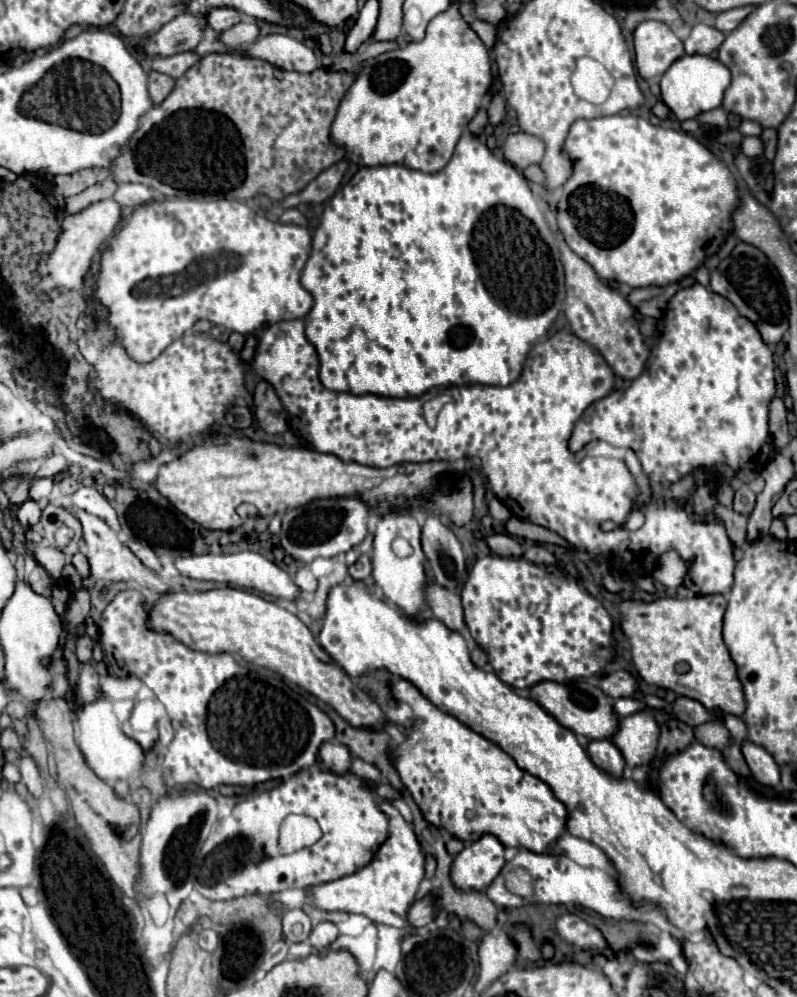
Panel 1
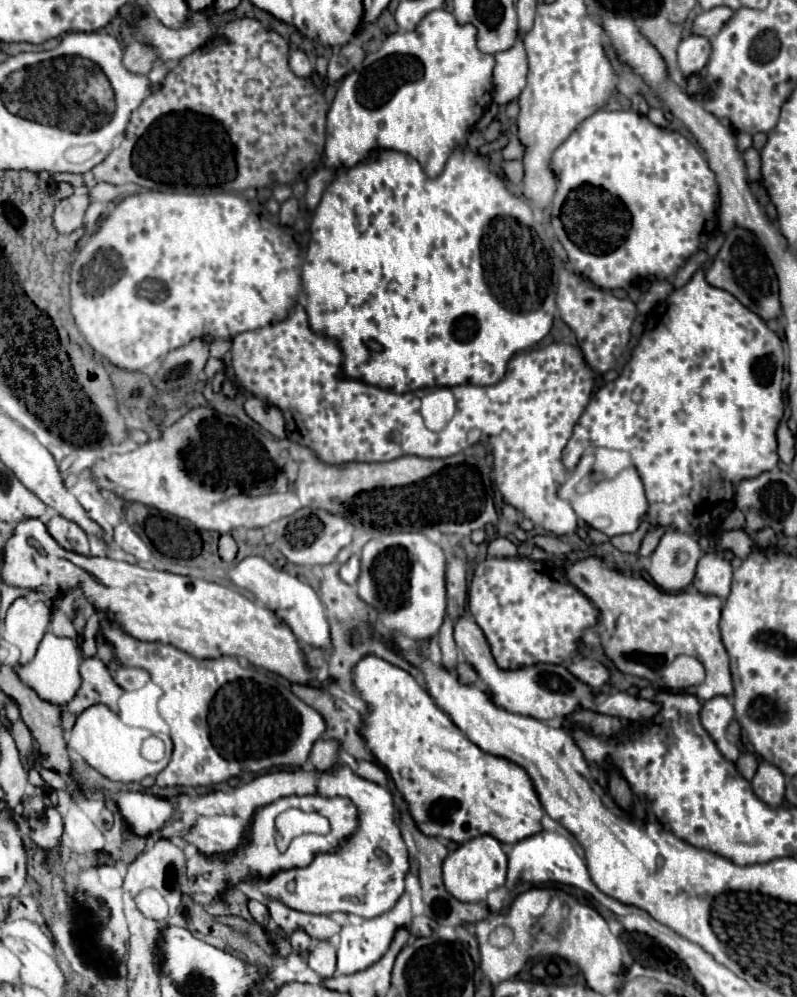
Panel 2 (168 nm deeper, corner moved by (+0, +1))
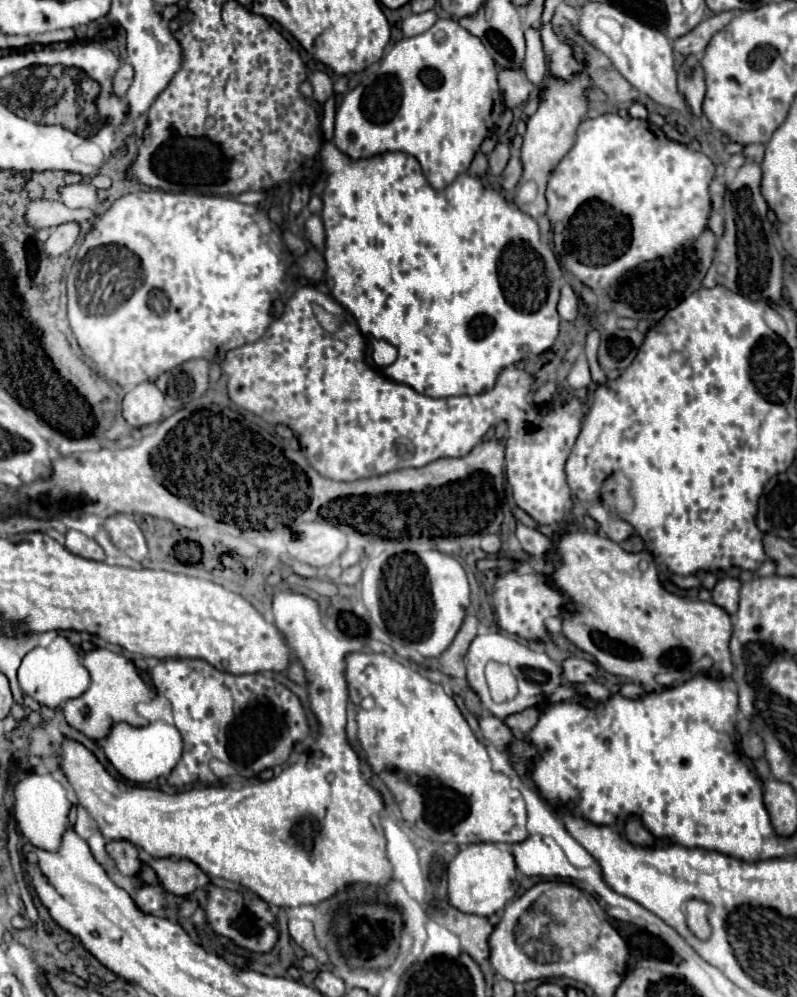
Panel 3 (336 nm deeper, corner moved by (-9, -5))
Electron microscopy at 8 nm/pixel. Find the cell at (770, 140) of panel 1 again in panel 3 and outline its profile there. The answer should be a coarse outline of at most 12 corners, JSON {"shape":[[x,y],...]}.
{"shape":[[762,144],[744,146],[748,160],[760,164],[764,158]]}

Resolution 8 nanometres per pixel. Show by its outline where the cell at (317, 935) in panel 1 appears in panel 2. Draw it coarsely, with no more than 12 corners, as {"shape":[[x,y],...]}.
{"shape":[[319,942],[307,958],[323,978],[335,974],[335,948]]}

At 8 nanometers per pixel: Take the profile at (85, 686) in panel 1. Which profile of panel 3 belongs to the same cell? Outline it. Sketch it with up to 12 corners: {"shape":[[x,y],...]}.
{"shape":[[96,648],[82,664],[92,682],[64,706],[66,722],[102,740],[150,690],[128,656]]}

